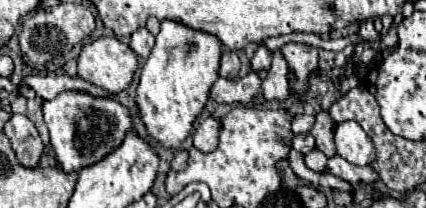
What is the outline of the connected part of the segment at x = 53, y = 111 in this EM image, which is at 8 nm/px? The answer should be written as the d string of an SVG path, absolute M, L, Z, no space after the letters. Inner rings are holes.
M62 92L42 106L44 122L50 130L50 142L56 152L60 168L66 172L80 170L102 160L114 146L120 146L126 130L132 128L128 110L112 98L94 98L84 92Z

